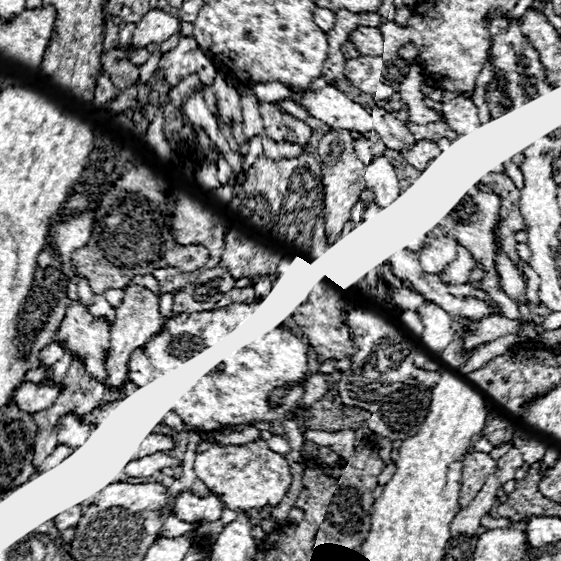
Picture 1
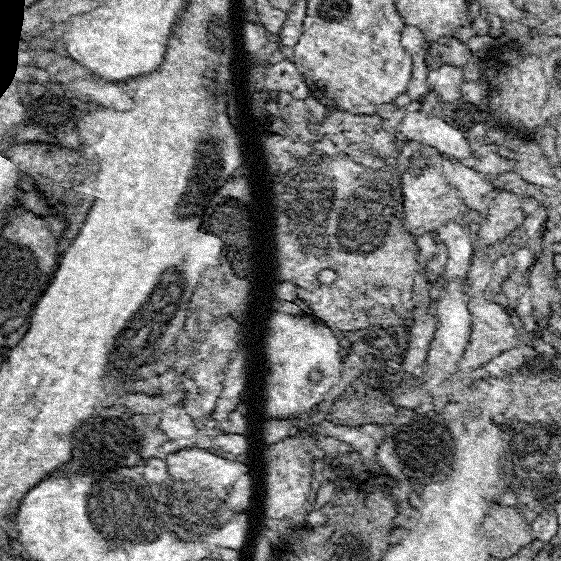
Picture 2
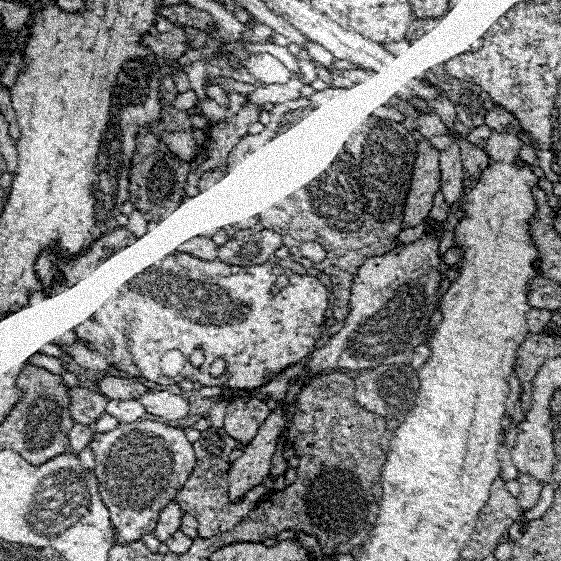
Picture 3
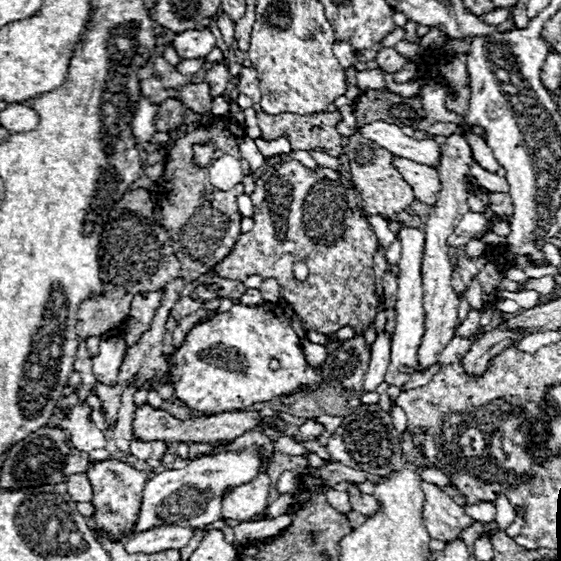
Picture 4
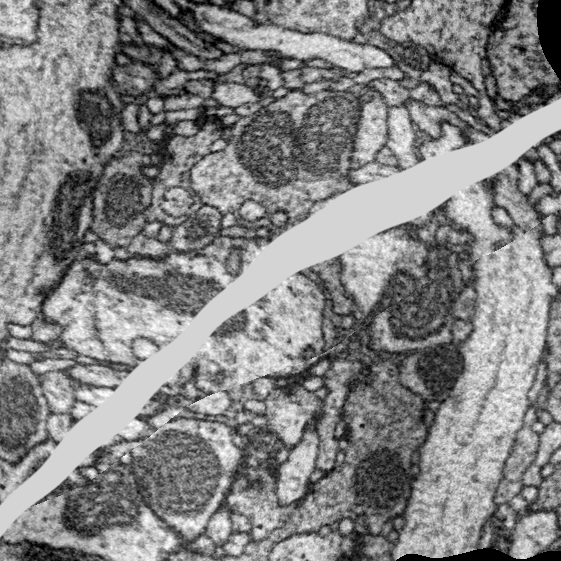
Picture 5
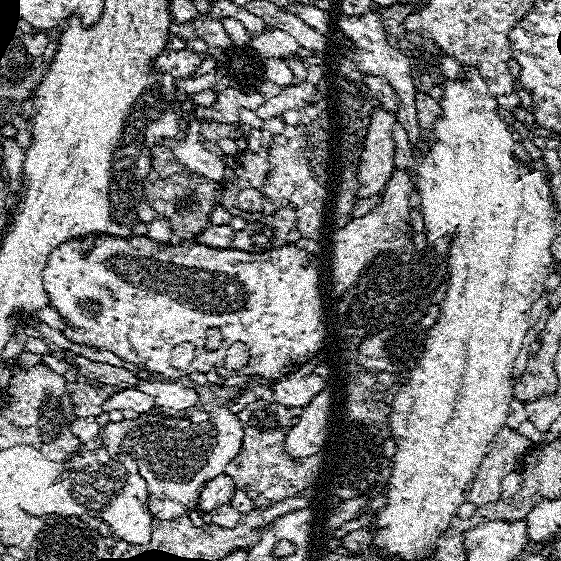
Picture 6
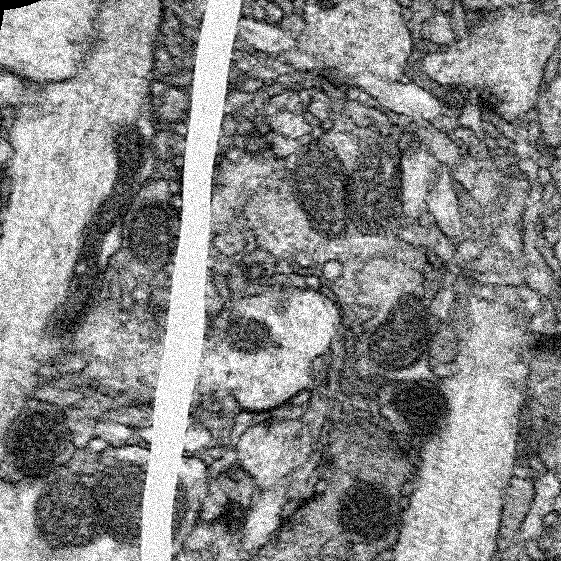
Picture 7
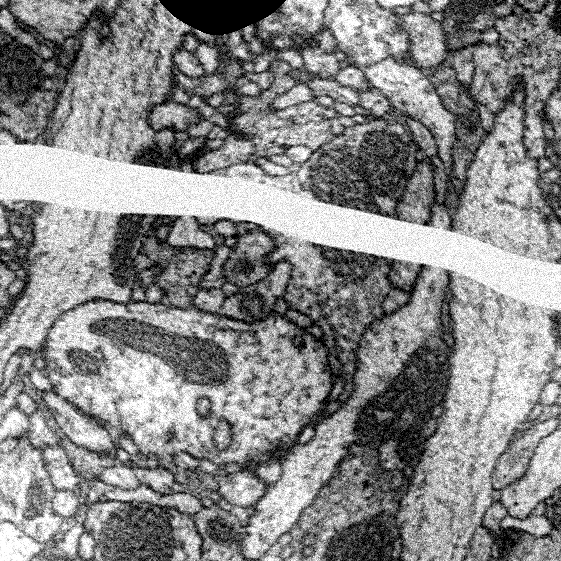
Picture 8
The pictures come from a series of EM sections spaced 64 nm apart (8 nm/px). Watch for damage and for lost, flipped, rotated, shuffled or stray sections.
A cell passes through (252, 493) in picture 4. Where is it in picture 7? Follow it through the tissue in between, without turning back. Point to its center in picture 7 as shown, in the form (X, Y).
(276, 451)

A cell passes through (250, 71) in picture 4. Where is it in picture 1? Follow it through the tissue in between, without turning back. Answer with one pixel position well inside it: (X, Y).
(186, 55)

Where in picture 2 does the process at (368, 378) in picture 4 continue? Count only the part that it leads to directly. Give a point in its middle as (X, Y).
(422, 334)

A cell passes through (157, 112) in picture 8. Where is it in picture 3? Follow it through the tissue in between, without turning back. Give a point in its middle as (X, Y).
(171, 46)

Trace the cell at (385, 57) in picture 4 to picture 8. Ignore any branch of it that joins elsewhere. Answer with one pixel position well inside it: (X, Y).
(429, 38)

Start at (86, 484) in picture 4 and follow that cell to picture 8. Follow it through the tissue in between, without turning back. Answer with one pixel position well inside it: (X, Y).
(67, 505)

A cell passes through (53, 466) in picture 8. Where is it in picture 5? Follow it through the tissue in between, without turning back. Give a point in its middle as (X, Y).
(57, 388)

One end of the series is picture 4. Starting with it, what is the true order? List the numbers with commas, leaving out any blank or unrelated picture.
4, 2, 1, 7, 5, 3, 6, 8

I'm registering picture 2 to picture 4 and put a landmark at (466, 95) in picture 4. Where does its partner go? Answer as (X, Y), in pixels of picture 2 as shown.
(530, 102)

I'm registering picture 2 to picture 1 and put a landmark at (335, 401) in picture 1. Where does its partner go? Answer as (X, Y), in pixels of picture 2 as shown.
(358, 390)

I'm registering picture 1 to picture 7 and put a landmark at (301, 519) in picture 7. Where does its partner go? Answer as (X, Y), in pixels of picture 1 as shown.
(274, 543)

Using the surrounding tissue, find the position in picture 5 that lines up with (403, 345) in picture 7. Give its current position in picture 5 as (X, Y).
(428, 310)

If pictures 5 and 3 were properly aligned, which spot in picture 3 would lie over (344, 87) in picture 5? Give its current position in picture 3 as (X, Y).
(398, 123)

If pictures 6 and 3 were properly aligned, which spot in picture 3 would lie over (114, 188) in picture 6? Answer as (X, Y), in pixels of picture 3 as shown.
(100, 175)

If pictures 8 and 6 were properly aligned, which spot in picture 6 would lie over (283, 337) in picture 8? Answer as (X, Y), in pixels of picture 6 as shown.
(296, 261)

